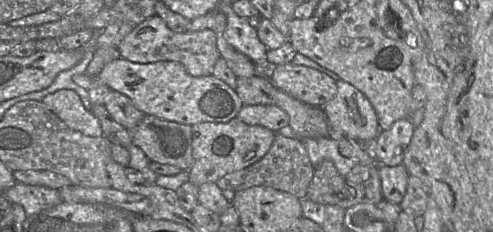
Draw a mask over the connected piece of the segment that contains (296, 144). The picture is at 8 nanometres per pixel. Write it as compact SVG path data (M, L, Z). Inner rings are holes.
M275 132L275 138L271 148L260 160L246 168L226 174L216 184L222 191L232 190L234 192L253 186L267 186L289 192L297 198L303 199L306 198L314 169L306 147L300 139L286 137L279 132Z

